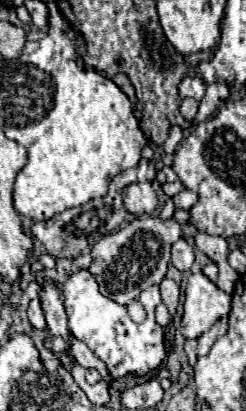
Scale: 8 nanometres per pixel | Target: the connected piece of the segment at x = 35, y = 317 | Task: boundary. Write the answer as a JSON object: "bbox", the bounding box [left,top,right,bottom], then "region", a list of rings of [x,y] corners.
{"bbox":[28,297,46,331],"region":[[[38,297],[32,299],[30,305],[28,305],[28,319],[30,319],[30,323],[32,323],[36,329],[40,329],[40,331],[46,327],[44,311],[42,311],[42,307],[40,307],[40,299],[38,299]]]}

